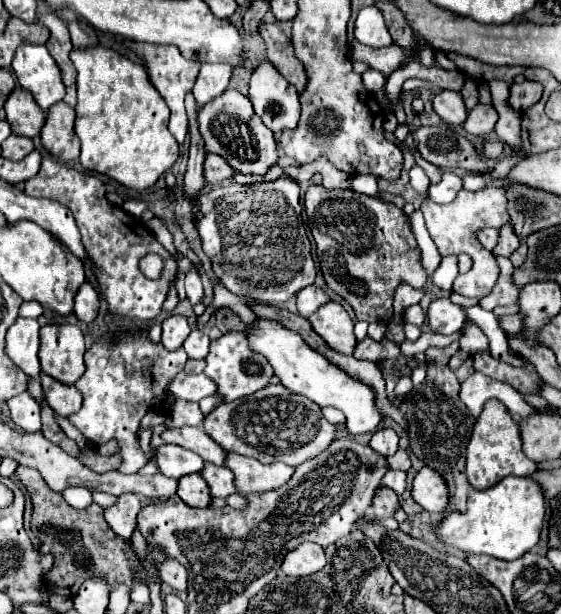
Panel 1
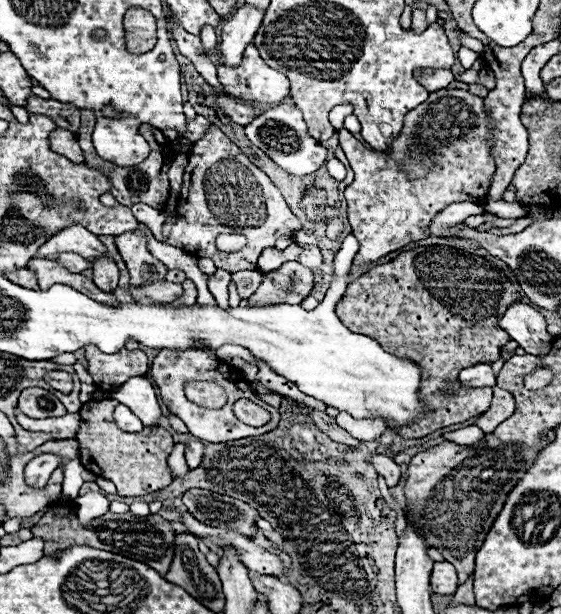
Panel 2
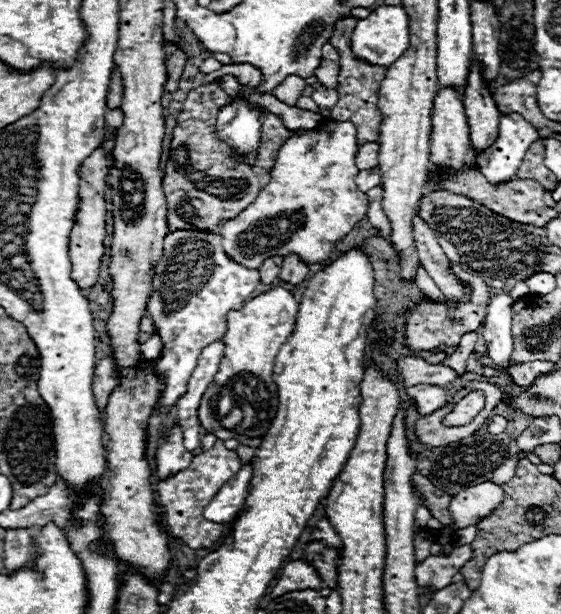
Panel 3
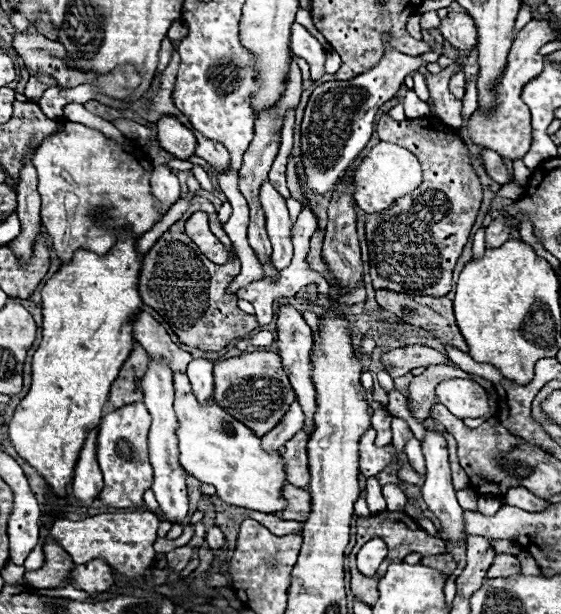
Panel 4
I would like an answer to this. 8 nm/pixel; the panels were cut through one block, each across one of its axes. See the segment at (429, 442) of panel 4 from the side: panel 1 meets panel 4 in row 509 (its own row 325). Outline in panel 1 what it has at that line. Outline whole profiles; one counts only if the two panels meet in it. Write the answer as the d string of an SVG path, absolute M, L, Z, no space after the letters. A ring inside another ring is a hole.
M436 298L430 302L426 318L428 318L432 332L450 336L462 328L466 312L464 312L464 308L452 304L448 298Z

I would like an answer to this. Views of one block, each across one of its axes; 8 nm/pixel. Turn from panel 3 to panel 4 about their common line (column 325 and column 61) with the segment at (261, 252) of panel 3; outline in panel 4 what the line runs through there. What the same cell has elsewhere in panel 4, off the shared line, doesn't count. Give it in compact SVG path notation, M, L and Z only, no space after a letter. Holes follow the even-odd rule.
M62 122L58 132L38 146L32 164L38 172L38 192L42 196L42 226L50 234L54 250L64 264L68 264L80 248L106 256L116 244L118 230L130 228L130 234L138 238L162 220L160 212L156 212L156 200L150 194L152 164L138 154L132 144L116 144L96 128L78 122Z

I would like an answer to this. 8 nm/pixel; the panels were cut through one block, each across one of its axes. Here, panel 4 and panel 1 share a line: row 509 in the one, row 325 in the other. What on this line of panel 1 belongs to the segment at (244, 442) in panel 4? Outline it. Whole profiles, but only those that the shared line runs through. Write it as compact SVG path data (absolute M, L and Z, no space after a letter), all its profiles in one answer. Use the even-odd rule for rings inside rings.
M256 318L252 324L246 326L246 336L248 336L248 344L252 346L252 350L262 354L270 362L270 366L274 368L274 374L280 378L280 384L286 386L290 392L306 396L318 406L332 406L332 408L342 410L348 420L346 428L352 436L376 430L376 426L380 424L380 412L374 406L372 388L350 378L338 366L330 364L322 354L312 350L300 338L300 334L288 330L276 320Z

